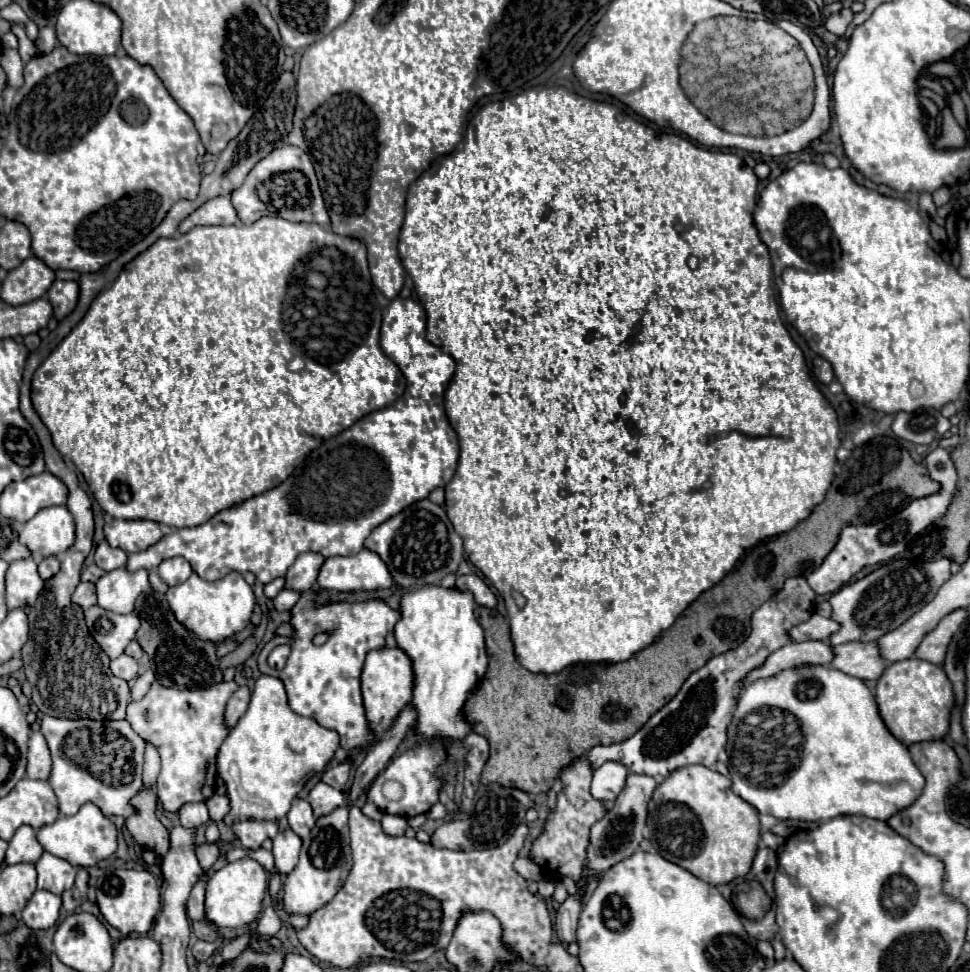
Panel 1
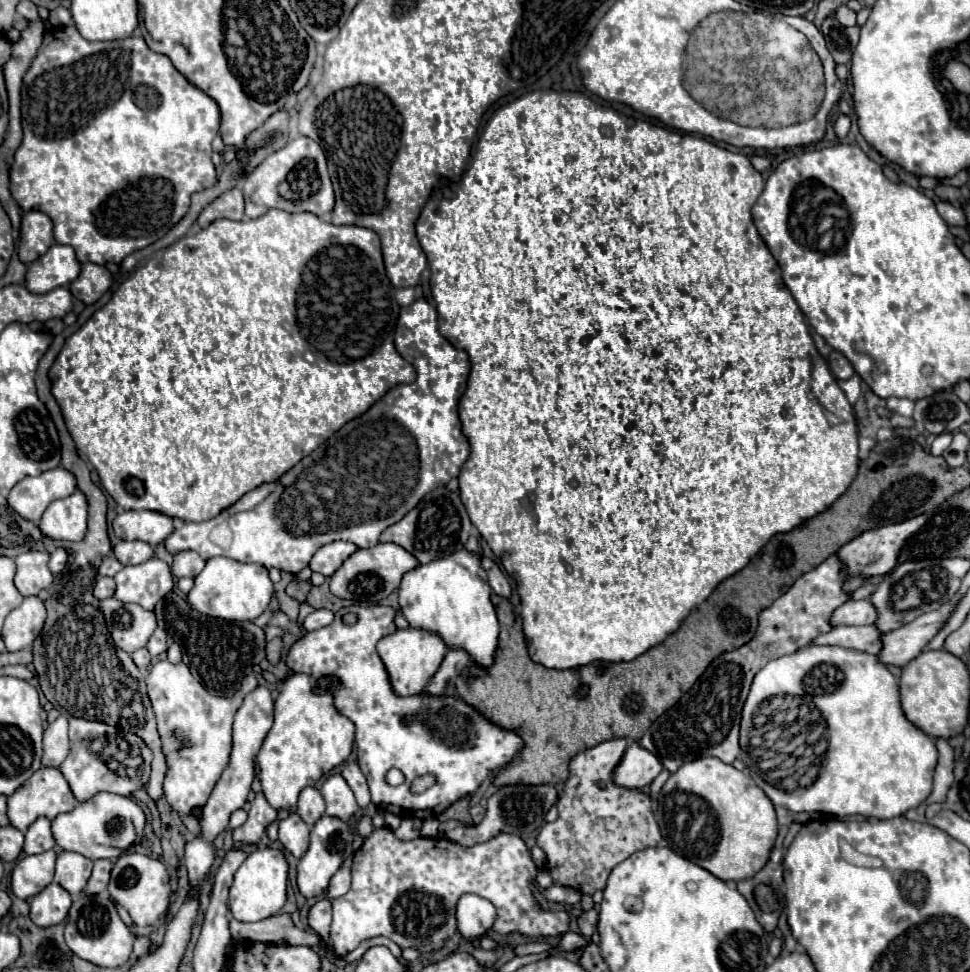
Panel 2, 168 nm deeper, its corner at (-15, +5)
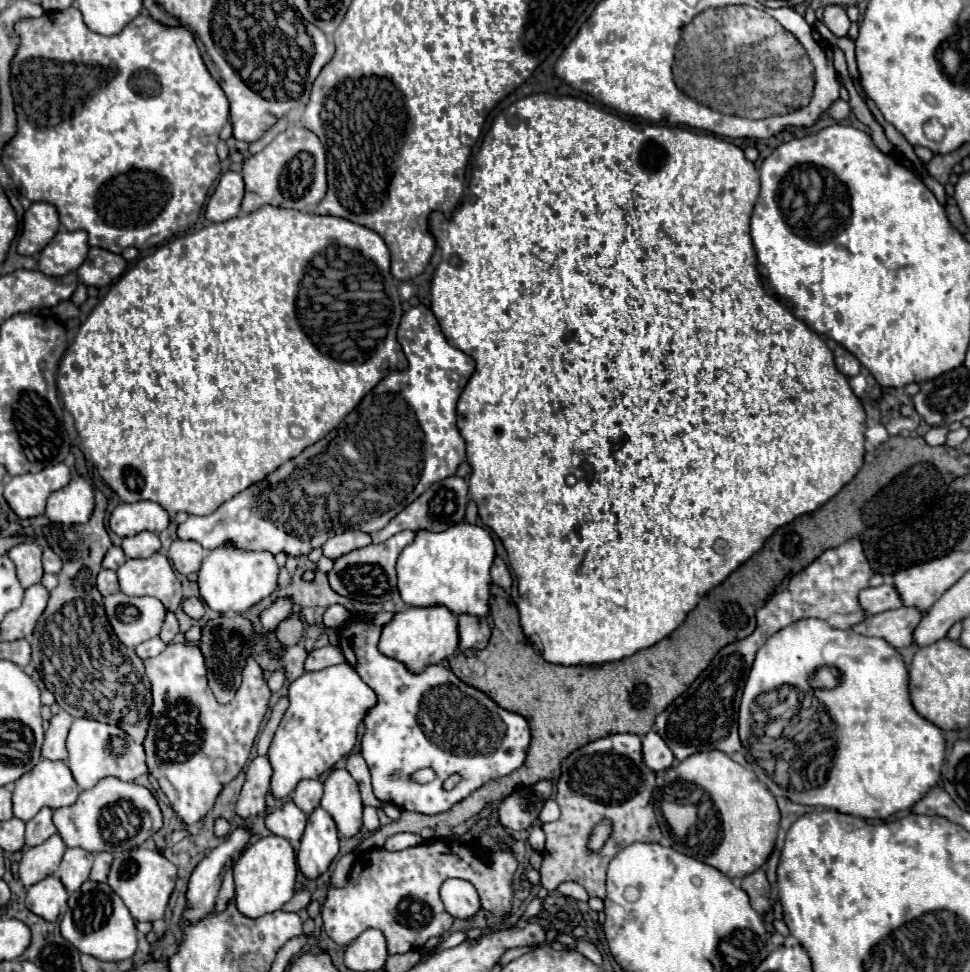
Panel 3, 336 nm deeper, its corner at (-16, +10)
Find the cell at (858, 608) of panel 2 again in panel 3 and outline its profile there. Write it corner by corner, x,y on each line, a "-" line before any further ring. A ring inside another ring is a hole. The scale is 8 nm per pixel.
888,582
888,584
882,584
878,588
862,590
860,592
860,604
864,606
866,614
874,616
874,614
880,614
880,612
886,612
886,610
900,608
902,600
900,600
896,586
892,582

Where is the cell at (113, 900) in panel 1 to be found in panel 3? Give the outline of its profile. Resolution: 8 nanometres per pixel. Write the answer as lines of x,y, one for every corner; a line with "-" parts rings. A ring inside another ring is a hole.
148,848
124,850
114,856
112,870
108,874
108,884
124,900
134,920
154,922
164,918
168,898
176,884
176,866
156,850
148,850

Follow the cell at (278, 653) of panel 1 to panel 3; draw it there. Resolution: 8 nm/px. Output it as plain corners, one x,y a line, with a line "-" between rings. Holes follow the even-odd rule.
334,604
334,606
330,606
330,608
326,608
326,612
324,612
324,618
322,618
322,622
324,622
324,626
328,626
328,628
346,628
346,624
352,620
352,612
350,610
346,610
344,606
340,606
340,604

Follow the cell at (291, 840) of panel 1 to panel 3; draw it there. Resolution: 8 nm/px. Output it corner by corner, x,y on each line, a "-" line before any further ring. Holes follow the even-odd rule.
292,800
280,802
280,806
274,812
266,814
266,828
276,836
288,838
292,844
296,844
302,838
304,826
306,814
296,804
292,804

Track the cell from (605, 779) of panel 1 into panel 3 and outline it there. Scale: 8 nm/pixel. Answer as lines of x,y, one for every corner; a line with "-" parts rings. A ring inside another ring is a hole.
656,730
648,732
642,738
642,750
644,750
644,762
646,762
646,766
652,768
652,770
656,770
656,772
662,772
662,770
670,768
672,762
674,762
672,750
668,748
668,744
660,738
660,734

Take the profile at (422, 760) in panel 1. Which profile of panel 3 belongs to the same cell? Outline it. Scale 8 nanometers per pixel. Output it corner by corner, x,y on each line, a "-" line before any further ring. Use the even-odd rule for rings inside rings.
356,618
340,634
340,648
348,664
378,696
378,704
368,712
364,720
366,734
362,738
362,758
366,760
370,768
374,794
380,800
390,802
402,810
434,816
434,814
448,812
456,802
470,796
474,790
478,790
486,782
504,778
524,764
524,758
530,746
530,726
524,716
500,708
490,696
476,690
474,686
468,686
452,670
440,664
428,664
418,674
410,672
406,664
384,656
378,650
378,640
380,640
380,626
374,626
370,622
356,620
-
426,766
434,768
436,780
428,784
412,782
410,780
412,772
-
452,774
460,774
462,780
450,792
446,792
442,784

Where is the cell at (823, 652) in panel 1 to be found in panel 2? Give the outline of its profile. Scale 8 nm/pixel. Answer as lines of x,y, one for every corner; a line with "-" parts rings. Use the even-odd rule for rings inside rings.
865,625
865,627
835,627
829,633
817,635
811,645
837,645
837,647
845,647
845,649
853,649
853,651
865,651
871,655
879,653
879,637
881,633
877,631
875,625

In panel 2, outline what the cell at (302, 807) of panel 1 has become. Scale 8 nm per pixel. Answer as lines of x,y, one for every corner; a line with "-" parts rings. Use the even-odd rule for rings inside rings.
305,787
301,791
299,803
297,803
297,815
307,825
315,825
325,815
325,801
315,787

